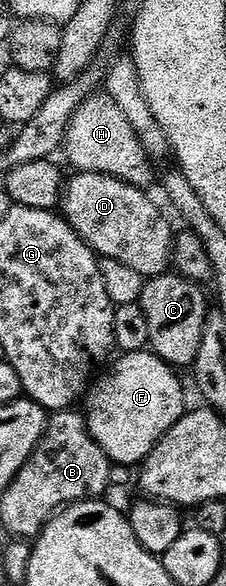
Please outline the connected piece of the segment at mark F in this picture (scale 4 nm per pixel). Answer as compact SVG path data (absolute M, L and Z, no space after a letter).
M151 350L129 351L119 358L89 386L82 414L88 420L88 431L94 441L113 464L140 465L185 414L184 387L176 376L179 374Z

